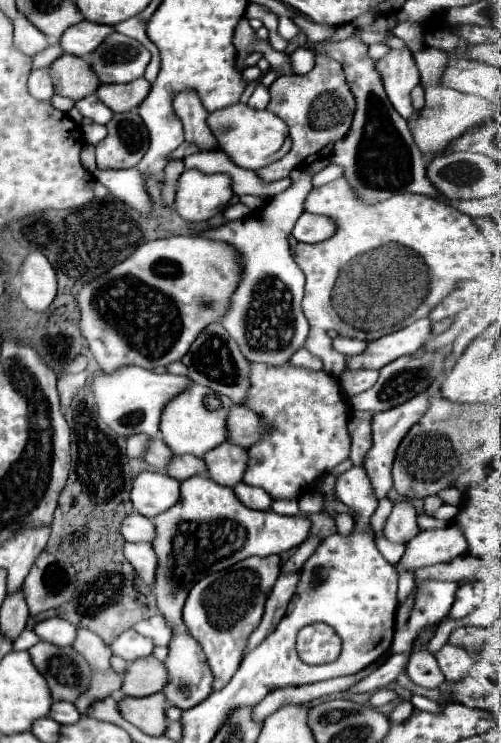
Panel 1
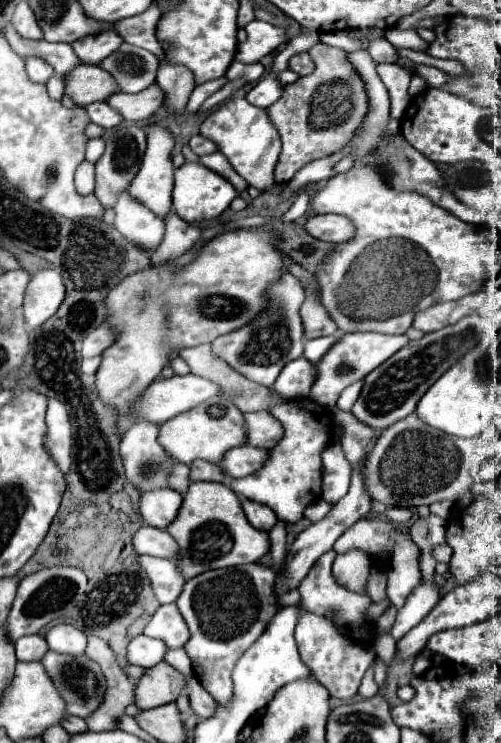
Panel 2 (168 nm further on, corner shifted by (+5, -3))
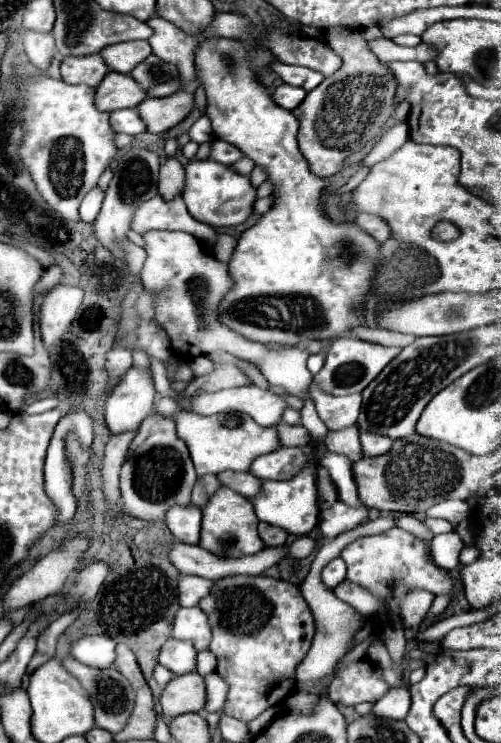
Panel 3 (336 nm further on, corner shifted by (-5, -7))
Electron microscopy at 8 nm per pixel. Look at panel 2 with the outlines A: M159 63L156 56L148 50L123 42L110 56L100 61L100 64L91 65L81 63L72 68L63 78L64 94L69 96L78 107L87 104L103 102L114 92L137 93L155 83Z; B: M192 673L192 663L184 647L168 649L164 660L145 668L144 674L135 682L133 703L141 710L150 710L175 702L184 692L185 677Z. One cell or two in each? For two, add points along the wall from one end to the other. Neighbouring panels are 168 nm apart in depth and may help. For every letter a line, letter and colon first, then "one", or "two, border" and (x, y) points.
A: two, border (96, 65), (102, 67), (112, 76), (117, 90)
B: two, border (163, 660), (177, 669), (184, 677)

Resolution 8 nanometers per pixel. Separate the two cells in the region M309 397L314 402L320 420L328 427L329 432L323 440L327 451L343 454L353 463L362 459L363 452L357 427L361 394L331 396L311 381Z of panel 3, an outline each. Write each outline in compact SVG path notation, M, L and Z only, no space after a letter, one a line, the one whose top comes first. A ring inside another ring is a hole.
M311 381L309 397L314 402L320 420L328 427L328 431L357 425L357 418L361 411L361 394L331 396Z
M357 425L349 428L329 431L323 440L327 451L343 454L355 463L362 459L363 452L360 443L360 433Z

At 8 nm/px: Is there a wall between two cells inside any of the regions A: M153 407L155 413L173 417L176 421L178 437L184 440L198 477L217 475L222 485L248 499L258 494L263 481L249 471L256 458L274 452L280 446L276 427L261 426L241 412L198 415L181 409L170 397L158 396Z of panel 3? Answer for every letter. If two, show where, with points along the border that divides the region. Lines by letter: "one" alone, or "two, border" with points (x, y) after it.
A: two, border (248, 471), (224, 470), (217, 475)

